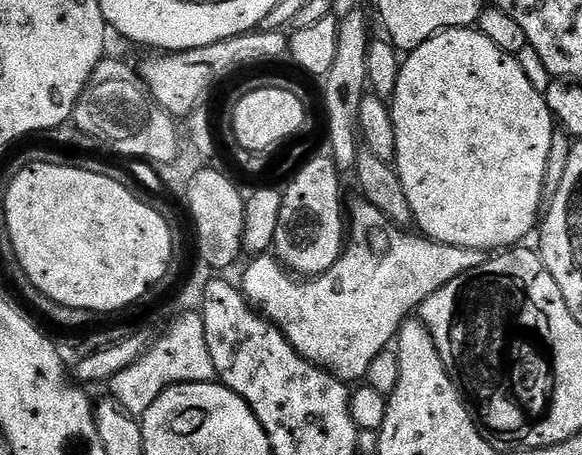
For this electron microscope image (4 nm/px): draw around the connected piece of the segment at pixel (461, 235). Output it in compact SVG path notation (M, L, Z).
M475 27L448 28L445 32L439 32L437 36L432 36L426 42L422 42L422 46L418 46L413 52L403 57L396 83L396 93L390 97L390 107L396 139L394 167L398 178L402 178L402 187L406 189L406 198L410 202L415 227L423 235L429 240L437 240L439 244L449 244L492 254L497 250L508 250L527 241L524 239L531 232L533 235L537 231L538 221L542 216L542 205L546 200L544 183L552 145L554 117L547 102L544 101L544 93L530 86L530 78L526 78L526 73L522 71L517 57L498 50L498 46L494 46L494 42L490 42L490 38L486 38L486 34L482 34Z

